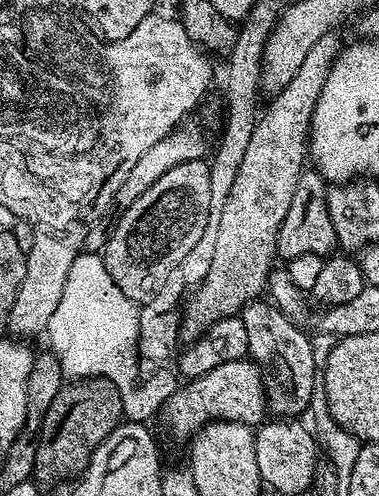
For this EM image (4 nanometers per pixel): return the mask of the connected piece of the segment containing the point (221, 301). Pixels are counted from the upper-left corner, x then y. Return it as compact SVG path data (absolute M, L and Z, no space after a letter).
M325 32L316 39L315 46L308 51L307 58L300 65L300 70L289 80L289 83L275 94L264 113L255 120L254 129L248 147L241 157L240 167L237 168L236 180L232 185L225 203L220 207L220 223L217 227L215 251L212 254L211 266L205 279L187 296L181 309L182 319L179 338L186 343L192 342L201 333L206 333L208 327L221 318L237 316L243 306L257 300L269 284L269 276L273 270L273 261L277 258L277 243L280 224L284 221L292 205L299 183L299 175L304 171L309 148L309 130L312 111L319 99L320 91L327 82L328 71L332 61L342 50L339 32Z

